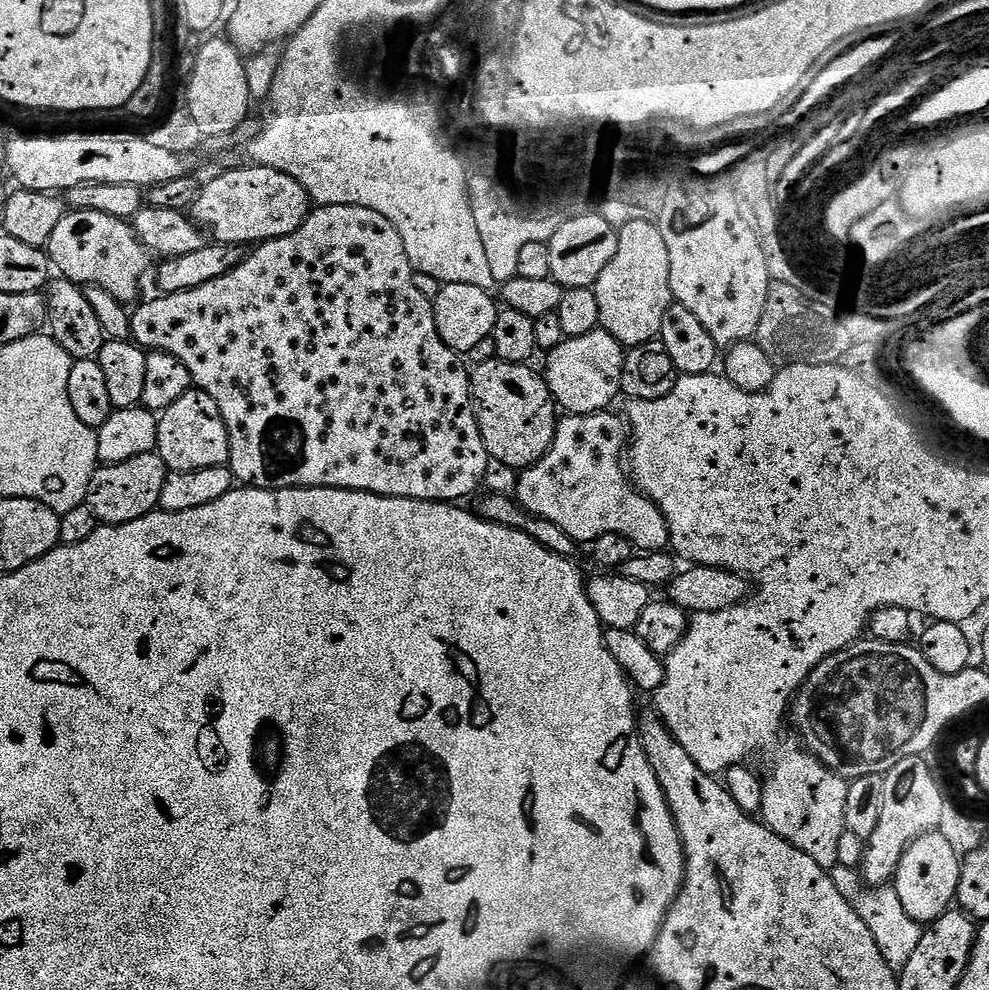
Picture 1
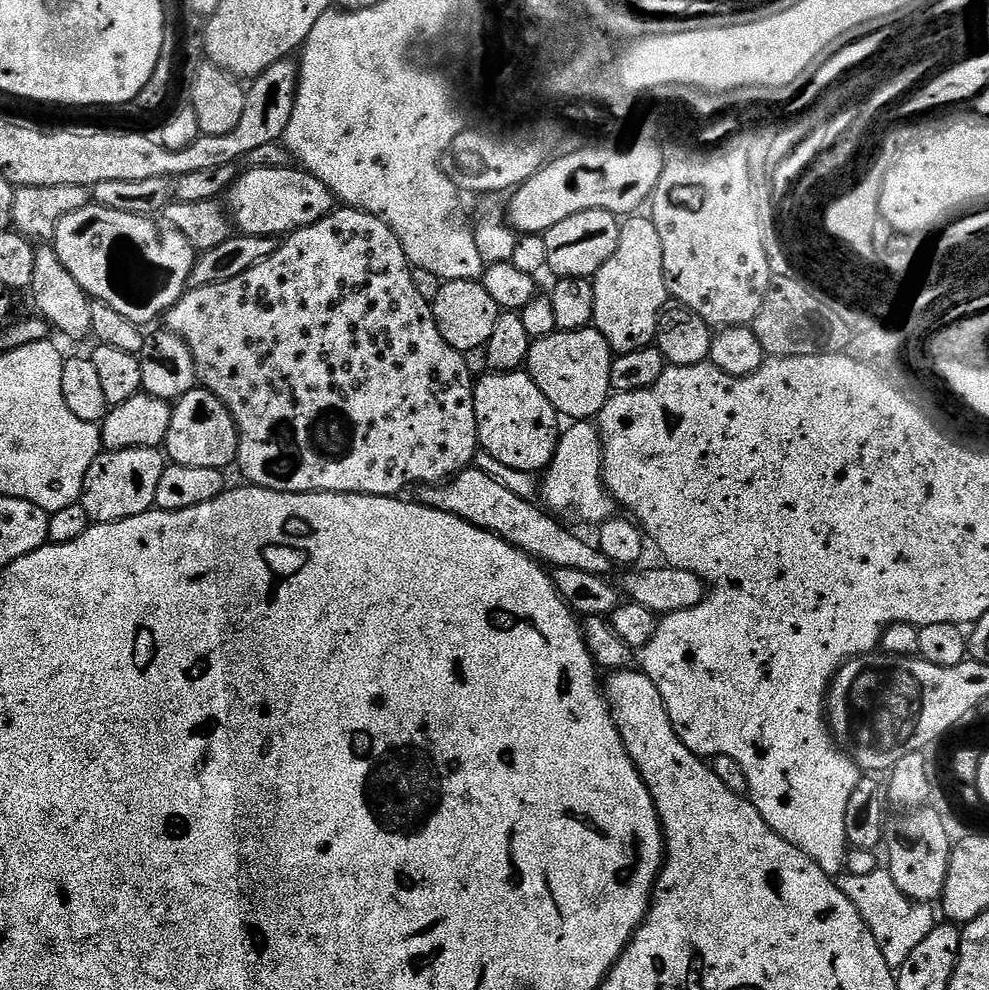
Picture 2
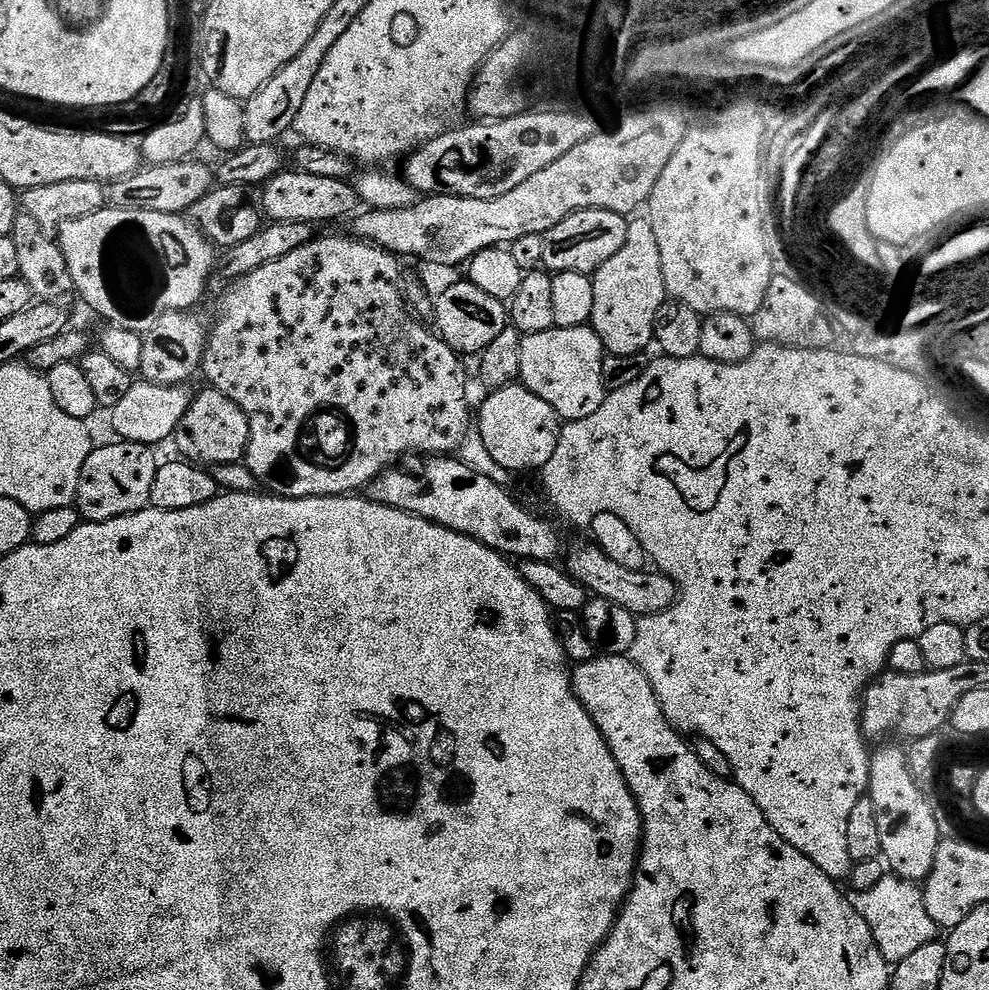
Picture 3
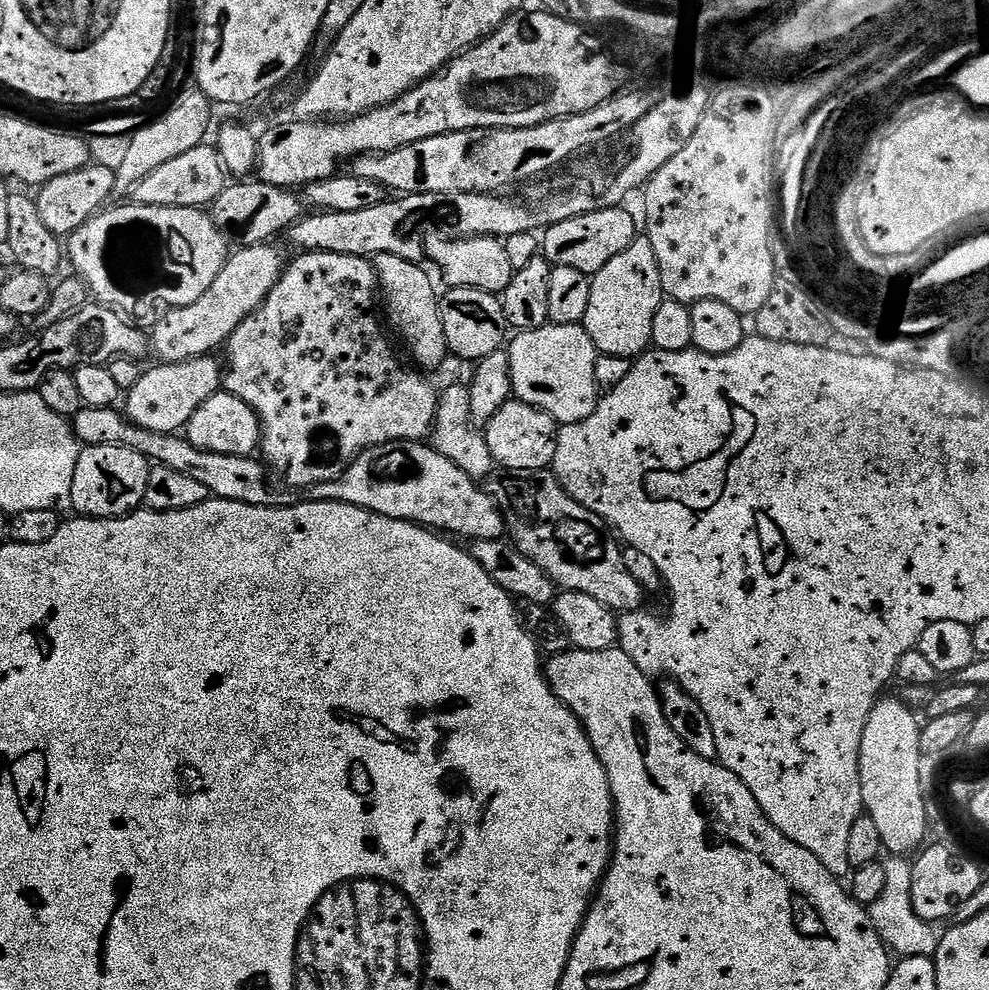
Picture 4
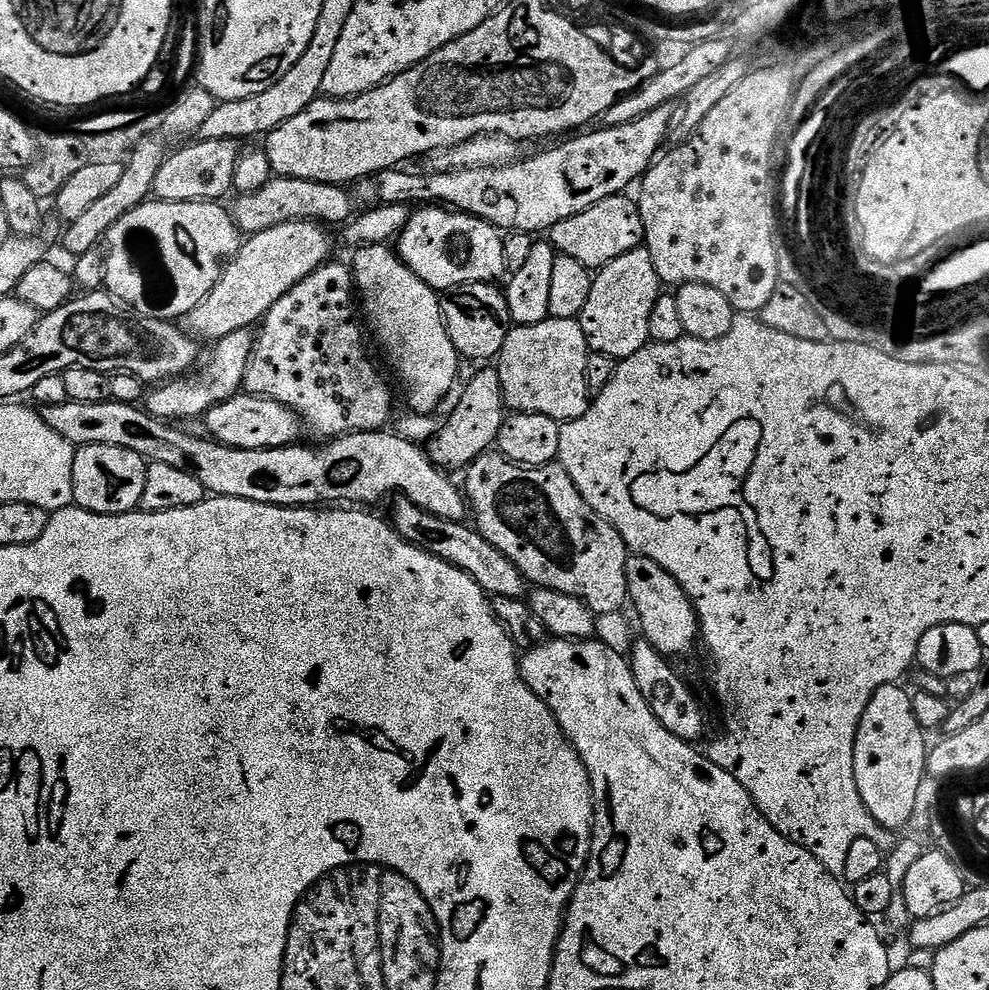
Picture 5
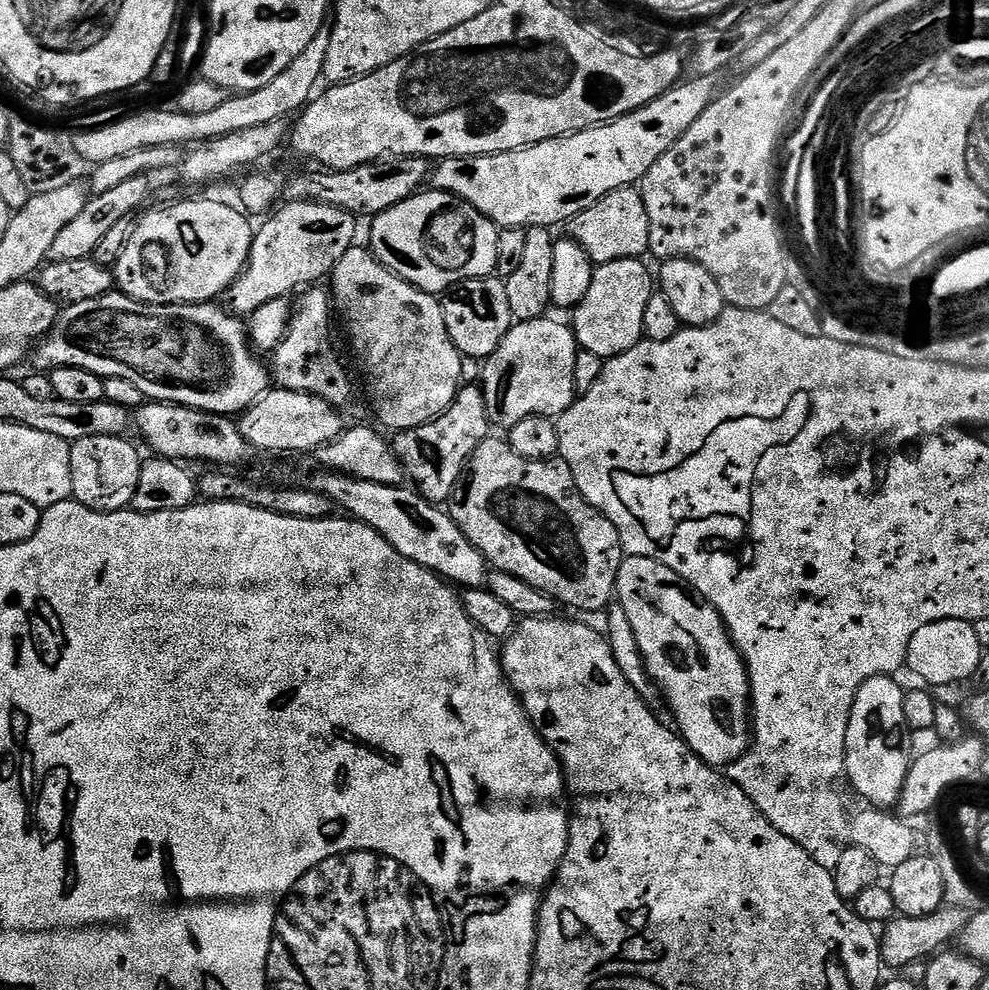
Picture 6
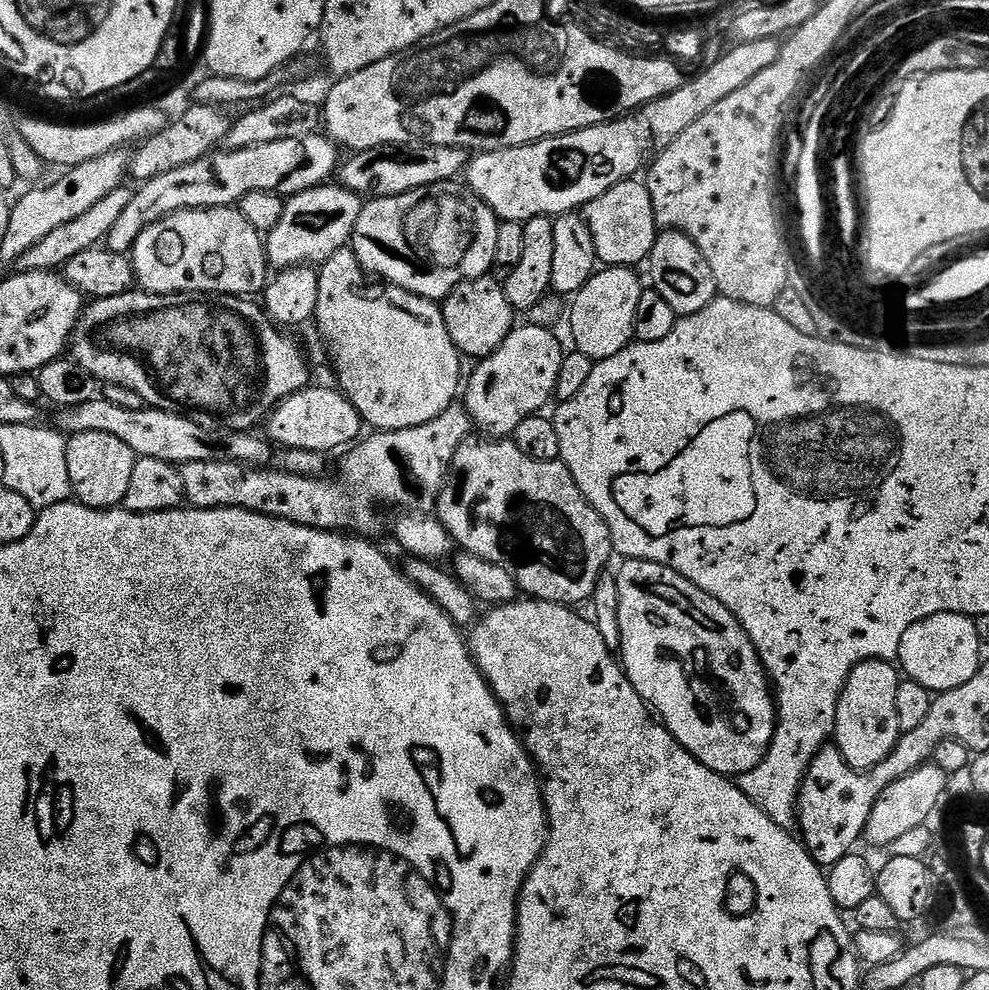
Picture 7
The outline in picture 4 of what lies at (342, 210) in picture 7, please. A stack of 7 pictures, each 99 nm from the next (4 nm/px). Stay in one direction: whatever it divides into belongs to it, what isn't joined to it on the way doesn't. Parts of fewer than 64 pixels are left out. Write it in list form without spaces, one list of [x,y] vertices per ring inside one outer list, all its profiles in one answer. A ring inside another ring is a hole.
[[[275,243],[255,244],[249,248],[240,246],[229,255],[227,262],[222,266],[218,278],[190,306],[181,308],[169,308],[151,325],[150,348],[156,352],[156,360],[173,364],[174,362],[186,362],[192,356],[207,356],[215,353],[215,348],[223,349],[226,342],[242,326],[244,319],[274,290],[274,286],[280,280],[280,275],[286,267],[286,259],[276,249]]]

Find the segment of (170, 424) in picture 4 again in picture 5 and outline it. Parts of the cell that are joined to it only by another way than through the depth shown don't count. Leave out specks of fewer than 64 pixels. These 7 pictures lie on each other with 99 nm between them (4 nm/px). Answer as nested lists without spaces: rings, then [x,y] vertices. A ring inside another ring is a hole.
[[[252,328],[234,330],[234,334],[226,334],[226,338],[215,341],[211,345],[212,353],[208,361],[201,363],[195,370],[173,379],[166,380],[155,385],[156,388],[147,393],[146,411],[151,416],[169,422],[184,420],[190,416],[203,417],[215,404],[221,404],[237,395],[244,387],[244,372],[250,362],[254,332]]]

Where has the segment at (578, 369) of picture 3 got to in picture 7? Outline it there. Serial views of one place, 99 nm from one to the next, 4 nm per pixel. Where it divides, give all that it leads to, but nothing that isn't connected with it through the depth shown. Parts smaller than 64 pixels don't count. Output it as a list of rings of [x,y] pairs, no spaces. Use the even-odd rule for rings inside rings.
[[[531,322],[525,324],[525,328],[513,327],[504,345],[479,361],[472,377],[466,380],[462,403],[472,417],[473,425],[492,438],[511,437],[518,422],[544,410],[548,399],[551,401],[556,394],[558,372],[562,370],[565,349],[560,349],[560,340],[552,328]]]

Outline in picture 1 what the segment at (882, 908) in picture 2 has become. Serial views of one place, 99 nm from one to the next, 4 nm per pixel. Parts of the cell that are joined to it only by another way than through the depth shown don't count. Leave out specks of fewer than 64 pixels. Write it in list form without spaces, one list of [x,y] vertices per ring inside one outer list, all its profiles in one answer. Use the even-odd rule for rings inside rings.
[[[836,864],[829,869],[828,879],[836,886],[838,892],[852,905],[857,914],[857,919],[871,928],[872,937],[878,942],[882,956],[886,958],[887,964],[893,971],[899,972],[910,962],[918,942],[923,936],[923,925],[910,918],[898,899],[895,887],[889,885],[865,885],[862,883],[861,873],[852,867]]]

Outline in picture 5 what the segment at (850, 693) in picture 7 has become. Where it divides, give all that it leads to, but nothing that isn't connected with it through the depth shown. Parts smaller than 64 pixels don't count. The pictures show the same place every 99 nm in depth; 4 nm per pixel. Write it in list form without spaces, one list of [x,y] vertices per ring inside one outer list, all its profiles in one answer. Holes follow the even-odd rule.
[[[899,683],[882,686],[866,706],[854,742],[854,778],[866,810],[889,830],[903,830],[914,814],[918,786],[928,771],[926,729],[914,718],[912,696]]]

